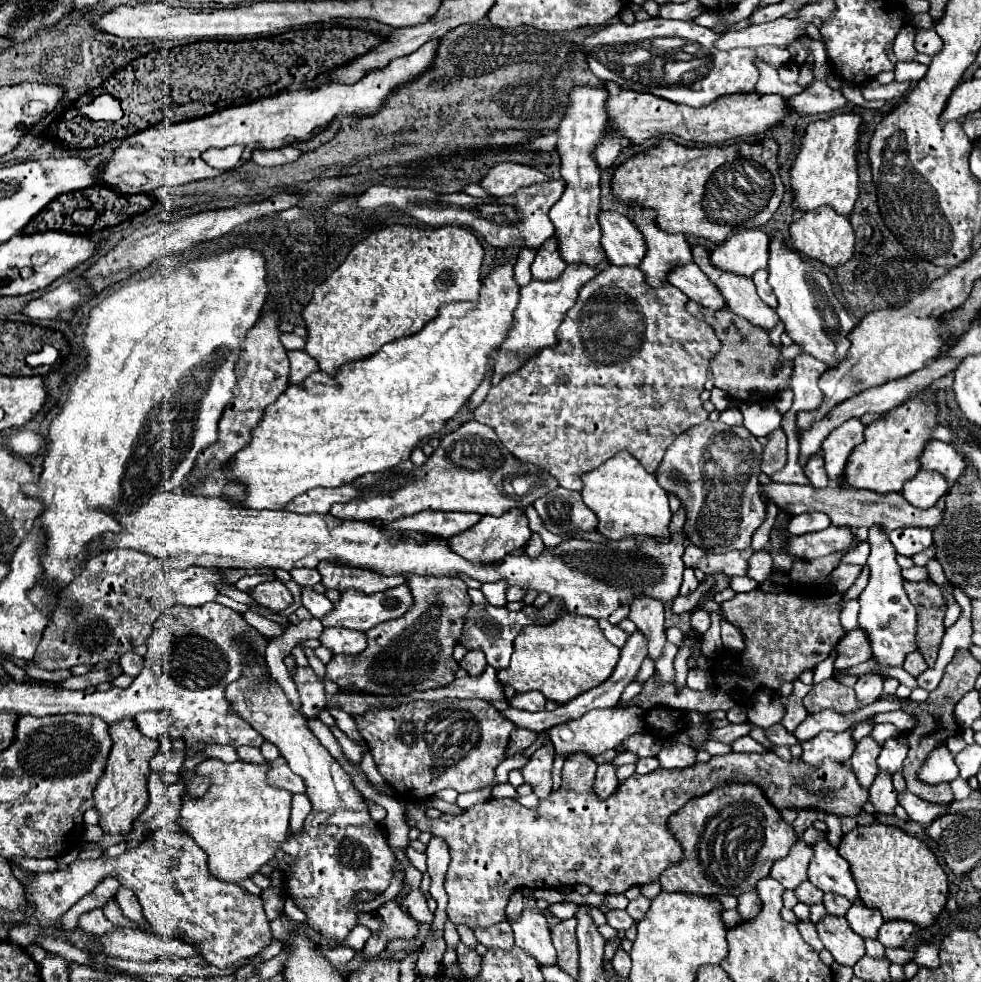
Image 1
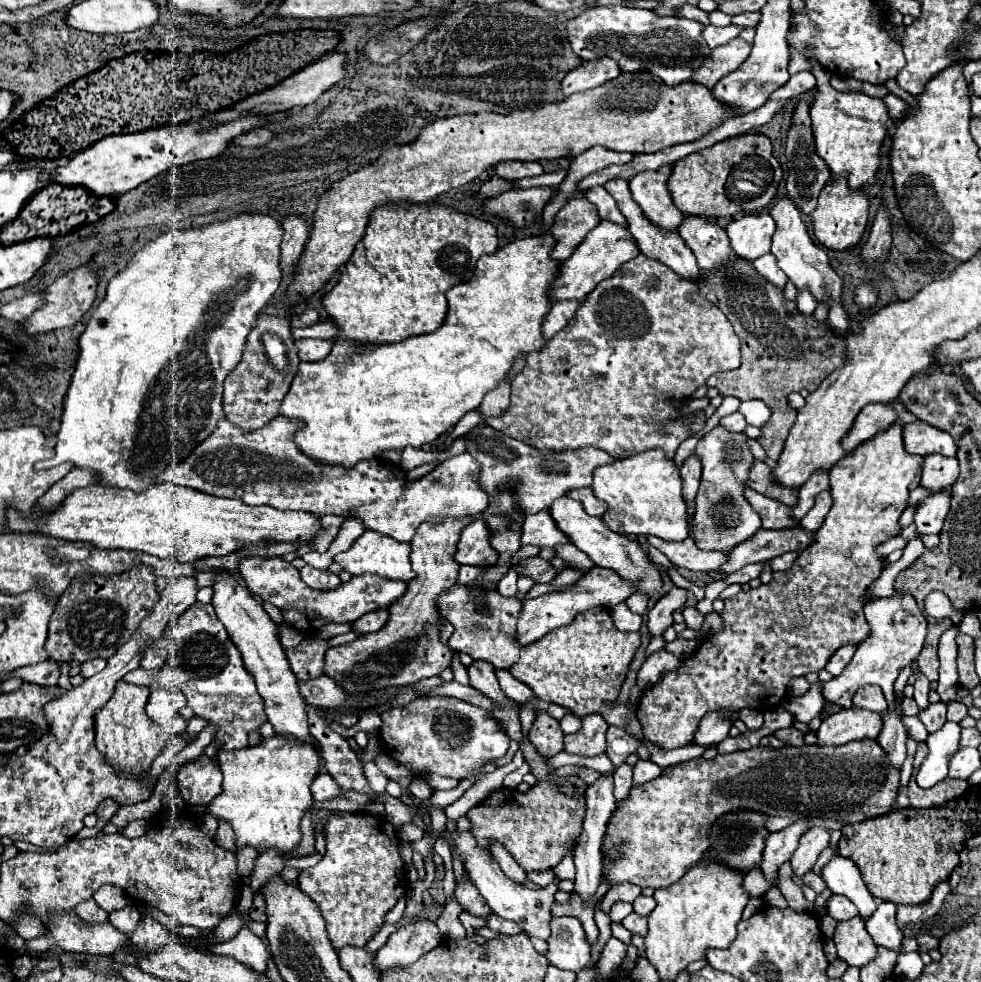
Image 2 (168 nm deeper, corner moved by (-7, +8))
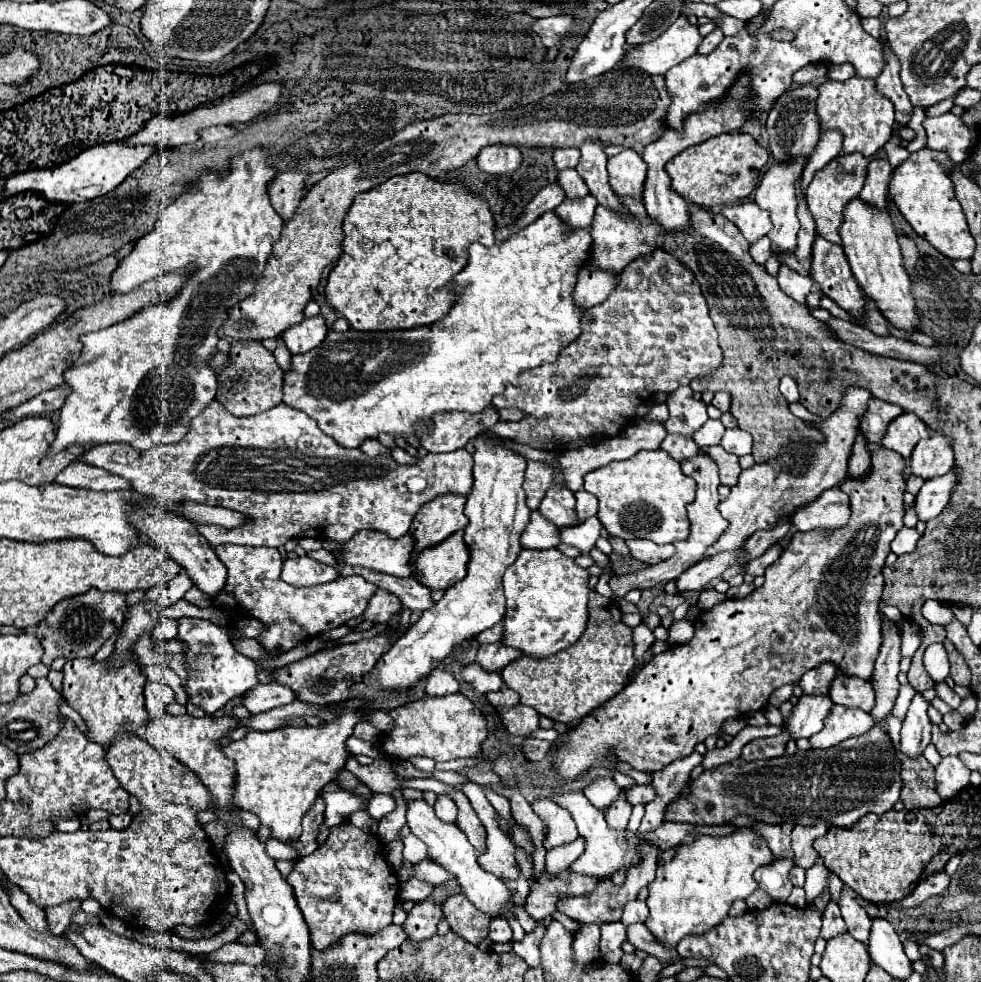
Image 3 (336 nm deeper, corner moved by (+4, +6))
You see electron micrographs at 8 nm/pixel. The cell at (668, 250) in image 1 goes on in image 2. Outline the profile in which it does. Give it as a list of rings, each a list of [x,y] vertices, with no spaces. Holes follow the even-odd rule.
[[[645,170],[629,178],[629,190],[633,200],[641,206],[645,216],[657,226],[673,232],[681,224],[683,214],[673,204],[667,190],[669,170]]]

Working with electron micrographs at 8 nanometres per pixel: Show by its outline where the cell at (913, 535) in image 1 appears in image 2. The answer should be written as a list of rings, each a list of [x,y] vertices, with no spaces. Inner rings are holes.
[[[941,490],[937,494],[929,494],[917,508],[915,524],[921,536],[939,534],[943,528],[943,520],[951,508],[951,492]]]

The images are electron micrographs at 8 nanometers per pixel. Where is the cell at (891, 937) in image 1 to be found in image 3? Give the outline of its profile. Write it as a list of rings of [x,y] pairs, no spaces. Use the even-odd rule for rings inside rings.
[[[936,872],[936,874],[928,876],[928,878],[924,878],[924,880],[914,888],[914,892],[912,892],[910,896],[902,898],[898,904],[900,904],[900,908],[916,908],[916,906],[920,906],[926,898],[936,896],[936,894],[942,894],[942,892],[948,888],[948,882],[950,882],[950,878],[948,878],[944,872]]]

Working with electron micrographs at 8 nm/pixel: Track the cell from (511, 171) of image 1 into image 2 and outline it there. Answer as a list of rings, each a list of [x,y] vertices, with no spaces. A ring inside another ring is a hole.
[[[507,160],[507,162],[499,162],[495,166],[495,172],[497,172],[499,178],[505,178],[505,180],[521,180],[521,178],[543,174],[543,168],[541,168],[539,162]]]

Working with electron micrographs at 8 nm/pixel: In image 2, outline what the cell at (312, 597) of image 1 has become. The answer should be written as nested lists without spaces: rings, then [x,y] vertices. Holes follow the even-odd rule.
[[[305,564],[301,570],[301,580],[311,586],[311,588],[317,588],[317,590],[333,590],[341,584],[339,576],[329,572],[329,570],[319,570],[319,568],[313,568],[309,564]]]

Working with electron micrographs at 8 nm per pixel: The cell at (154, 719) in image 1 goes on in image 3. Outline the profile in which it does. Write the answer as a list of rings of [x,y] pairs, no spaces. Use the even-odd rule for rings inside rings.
[[[148,682],[144,686],[144,698],[146,698],[146,710],[154,718],[160,716],[160,712],[166,710],[170,706],[170,702],[176,700],[172,688],[164,682]]]

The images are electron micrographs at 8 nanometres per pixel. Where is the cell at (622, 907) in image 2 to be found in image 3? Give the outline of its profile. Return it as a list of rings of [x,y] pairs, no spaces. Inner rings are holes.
[[[614,922],[614,924],[602,924],[600,930],[602,930],[600,956],[610,964],[618,964],[622,958],[620,946],[626,940],[626,926],[622,922]]]

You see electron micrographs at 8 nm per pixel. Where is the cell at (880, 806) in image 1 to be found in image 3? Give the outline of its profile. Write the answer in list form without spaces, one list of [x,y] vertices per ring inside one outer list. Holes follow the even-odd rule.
[[[882,616],[882,634],[884,634],[884,642],[882,642],[882,648],[876,658],[872,678],[870,678],[870,684],[876,690],[876,706],[872,708],[870,716],[876,726],[884,726],[886,716],[892,712],[892,706],[900,688],[898,664],[902,660],[900,634],[894,628],[892,620],[888,620],[886,616]]]

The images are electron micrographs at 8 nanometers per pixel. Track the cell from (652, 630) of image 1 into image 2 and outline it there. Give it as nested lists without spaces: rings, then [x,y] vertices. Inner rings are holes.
[[[567,496],[563,498],[557,498],[551,508],[549,508],[549,514],[551,518],[555,520],[555,524],[559,526],[559,530],[563,530],[569,540],[579,548],[583,550],[595,564],[599,564],[601,568],[611,568],[611,570],[617,570],[625,580],[631,580],[637,590],[643,590],[647,592],[649,596],[655,596],[655,592],[663,586],[661,584],[661,576],[659,572],[649,564],[645,552],[639,548],[639,544],[633,540],[627,540],[625,536],[619,536],[619,534],[613,534],[601,518],[595,518],[595,516],[589,516],[585,512],[585,508],[581,506],[581,502],[577,500],[571,500]]]

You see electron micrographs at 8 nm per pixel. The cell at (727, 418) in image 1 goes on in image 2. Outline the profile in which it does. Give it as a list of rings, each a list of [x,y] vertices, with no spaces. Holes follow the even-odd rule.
[[[733,412],[733,414],[729,414],[729,416],[723,416],[723,418],[719,420],[719,424],[721,424],[725,430],[737,432],[737,434],[741,434],[741,432],[745,430],[745,426],[747,426],[745,418],[743,418],[739,412]]]

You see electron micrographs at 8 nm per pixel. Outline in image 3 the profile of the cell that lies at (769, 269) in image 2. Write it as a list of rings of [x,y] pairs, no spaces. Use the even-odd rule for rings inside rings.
[[[764,236],[762,240],[758,240],[756,244],[752,244],[750,246],[750,256],[752,256],[752,260],[754,262],[758,262],[758,264],[766,264],[766,260],[772,256],[770,254],[770,240]]]

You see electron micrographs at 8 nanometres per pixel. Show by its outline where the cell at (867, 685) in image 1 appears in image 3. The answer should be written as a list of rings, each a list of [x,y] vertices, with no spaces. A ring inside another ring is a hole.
[[[836,676],[830,688],[830,698],[834,700],[834,704],[870,712],[874,706],[874,688],[870,682],[858,680],[856,676]]]

